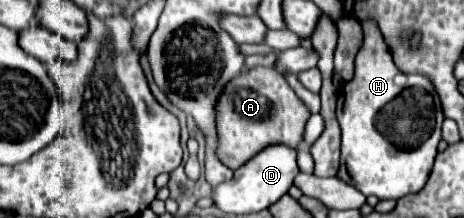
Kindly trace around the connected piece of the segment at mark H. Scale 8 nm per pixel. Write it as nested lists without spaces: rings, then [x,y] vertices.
[[[373,24],[361,26],[365,28],[365,44],[355,58],[355,76],[351,82],[343,84],[337,94],[335,114],[341,128],[341,168],[337,178],[355,186],[365,196],[373,194],[379,200],[399,200],[425,186],[433,168],[445,116],[441,110],[417,112],[417,132],[399,132],[401,116],[397,114],[409,112],[409,94],[425,98],[413,100],[413,108],[429,108],[429,82],[419,76],[413,80],[419,82],[419,86],[411,86],[409,92],[409,76],[395,68],[379,28],[373,28]]]

